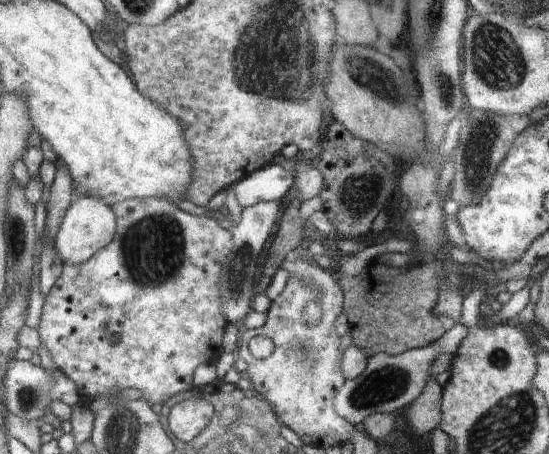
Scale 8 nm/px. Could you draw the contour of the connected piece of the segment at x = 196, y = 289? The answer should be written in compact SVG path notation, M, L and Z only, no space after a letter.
M158 197L147 199L129 198L110 206L117 218L115 236L110 245L106 245L100 252L94 254L88 261L74 266L72 263L63 266L62 274L52 286L49 295L44 296L41 319L37 329L41 345L46 346L48 354L52 356L54 364L64 371L75 383L81 402L90 402L92 397L100 397L110 394L113 386L124 388L136 388L140 390L148 404L163 404L175 394L187 391L193 384L193 374L202 363L217 362L222 354L222 336L226 330L227 318L223 313L223 298L219 287L221 266L233 246L233 233L222 226L220 221L210 216L197 216L189 214L178 208L176 204L167 199Z

